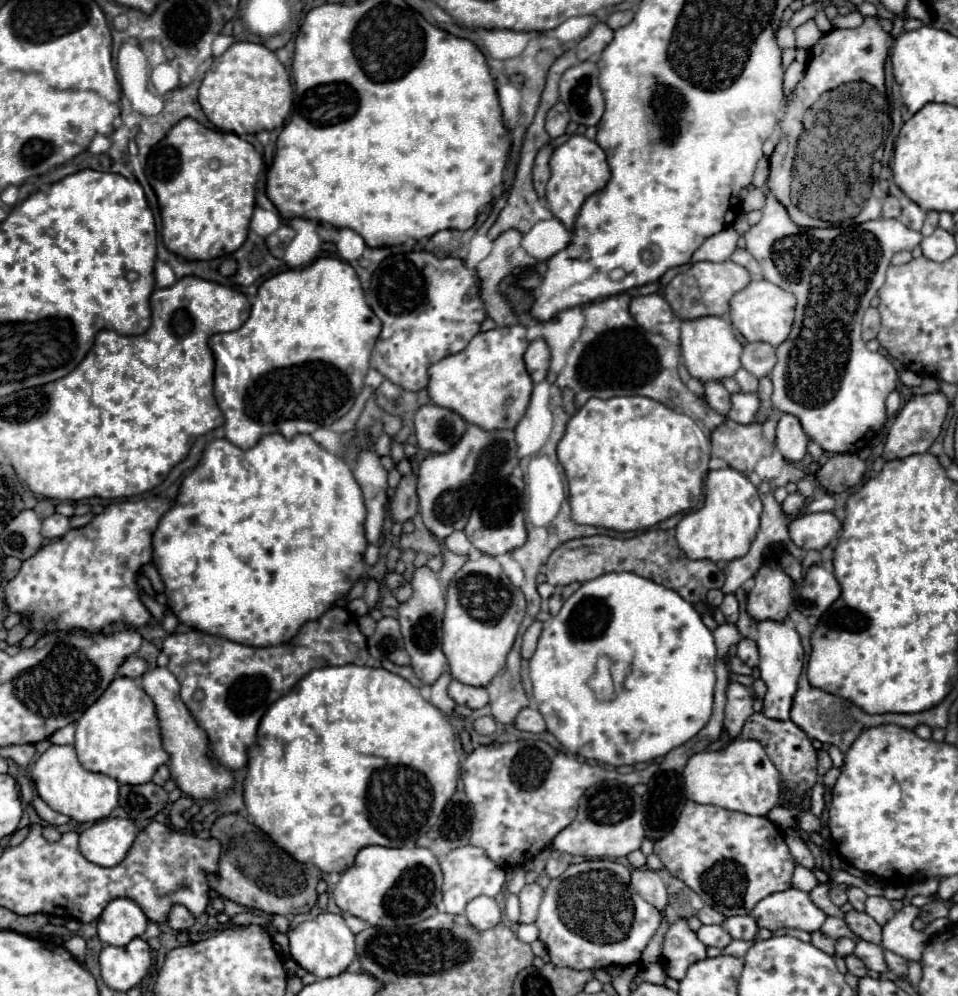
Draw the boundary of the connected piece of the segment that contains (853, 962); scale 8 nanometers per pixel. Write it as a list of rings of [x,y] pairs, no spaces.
[[[847,956],[845,958],[845,962],[847,962],[847,970],[853,974],[853,976],[857,976],[857,978],[863,978],[863,976],[867,976],[867,968],[865,968],[865,964],[857,958],[857,956]]]

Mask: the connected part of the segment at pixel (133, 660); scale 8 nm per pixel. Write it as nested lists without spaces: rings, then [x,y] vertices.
[[[129,656],[129,658],[125,658],[125,662],[119,666],[117,674],[137,680],[137,678],[143,676],[145,670],[147,670],[147,662],[145,662],[145,660],[141,660],[141,658],[137,658],[137,656]]]

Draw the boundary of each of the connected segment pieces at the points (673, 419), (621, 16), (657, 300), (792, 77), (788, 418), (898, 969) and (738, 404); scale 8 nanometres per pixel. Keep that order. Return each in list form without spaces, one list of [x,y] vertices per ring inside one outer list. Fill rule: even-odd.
[[[647,396],[587,400],[567,422],[565,436],[557,446],[557,458],[569,480],[571,518],[577,524],[601,526],[617,532],[647,530],[679,512],[695,508],[703,494],[703,476],[709,470],[709,456],[711,440],[693,418]]]
[[[623,10],[623,12],[613,12],[613,14],[607,18],[607,24],[609,24],[609,28],[617,30],[617,28],[629,24],[631,20],[633,20],[633,10]]]
[[[659,294],[635,296],[631,300],[629,312],[637,320],[637,324],[641,324],[641,328],[645,328],[647,332],[655,332],[657,324],[673,320],[673,312],[671,312],[669,304]]]
[[[793,64],[793,66],[787,68],[787,72],[785,72],[785,84],[783,84],[787,96],[791,96],[795,84],[801,80],[801,76],[803,76],[803,66],[801,64]]]
[[[783,412],[781,420],[777,424],[777,442],[775,442],[775,446],[783,454],[783,458],[789,462],[803,460],[803,456],[807,454],[807,442],[809,442],[809,438],[803,432],[797,416]]]
[[[885,950],[885,962],[887,962],[889,970],[891,970],[895,976],[907,980],[907,962],[905,962],[901,956],[897,956],[897,954]]]
[[[733,394],[731,396],[731,410],[727,414],[729,420],[737,422],[737,424],[753,424],[755,416],[759,414],[759,398],[755,394]]]

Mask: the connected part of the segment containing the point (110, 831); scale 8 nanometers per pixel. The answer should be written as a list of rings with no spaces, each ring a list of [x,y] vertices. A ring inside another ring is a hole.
[[[105,818],[79,834],[81,854],[97,866],[117,866],[129,852],[137,828],[127,818]]]

